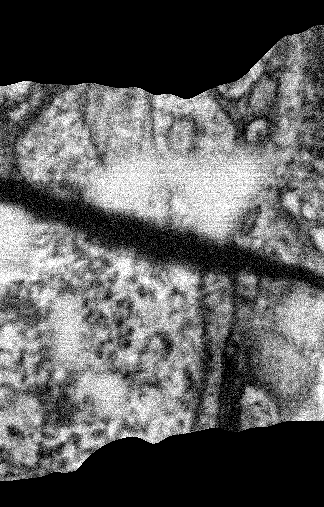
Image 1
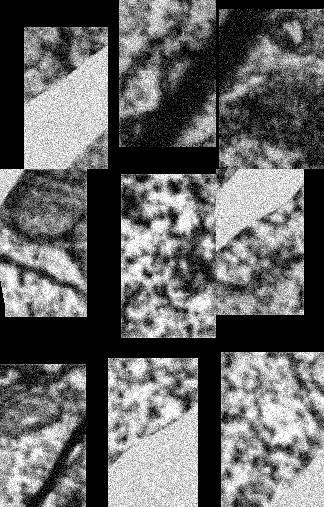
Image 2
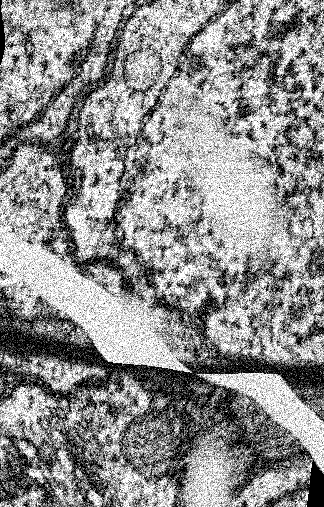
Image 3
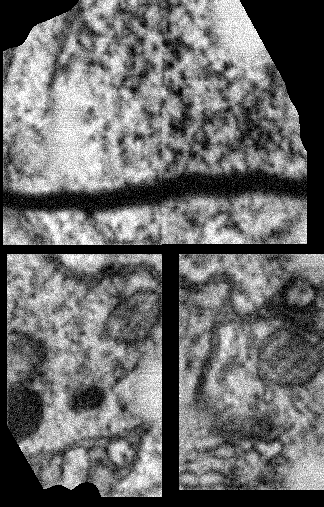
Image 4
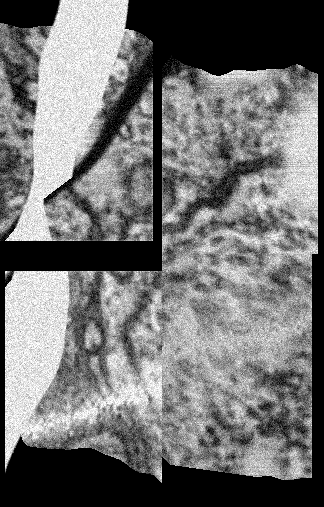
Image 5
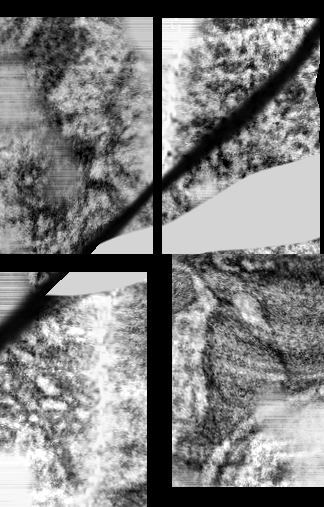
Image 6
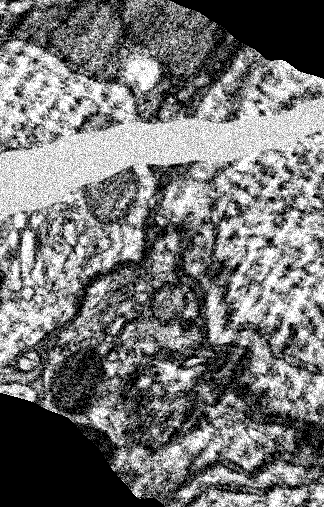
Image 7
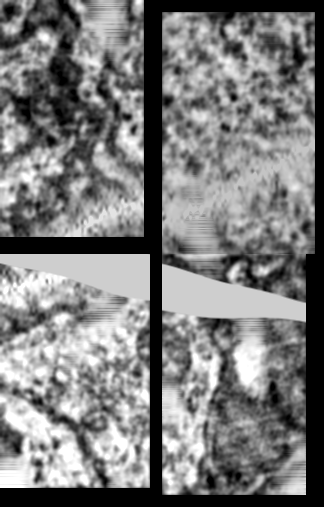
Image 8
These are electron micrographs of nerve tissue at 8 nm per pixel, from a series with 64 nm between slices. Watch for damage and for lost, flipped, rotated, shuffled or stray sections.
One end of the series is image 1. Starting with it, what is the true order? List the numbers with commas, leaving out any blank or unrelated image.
1, 2, 3, 4, 5, 6, 7, 8

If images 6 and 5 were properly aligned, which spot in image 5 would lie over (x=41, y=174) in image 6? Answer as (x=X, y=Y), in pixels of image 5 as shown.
(x=223, y=152)

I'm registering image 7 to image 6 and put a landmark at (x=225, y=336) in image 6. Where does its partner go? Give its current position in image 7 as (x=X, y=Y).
(x=99, y=68)

